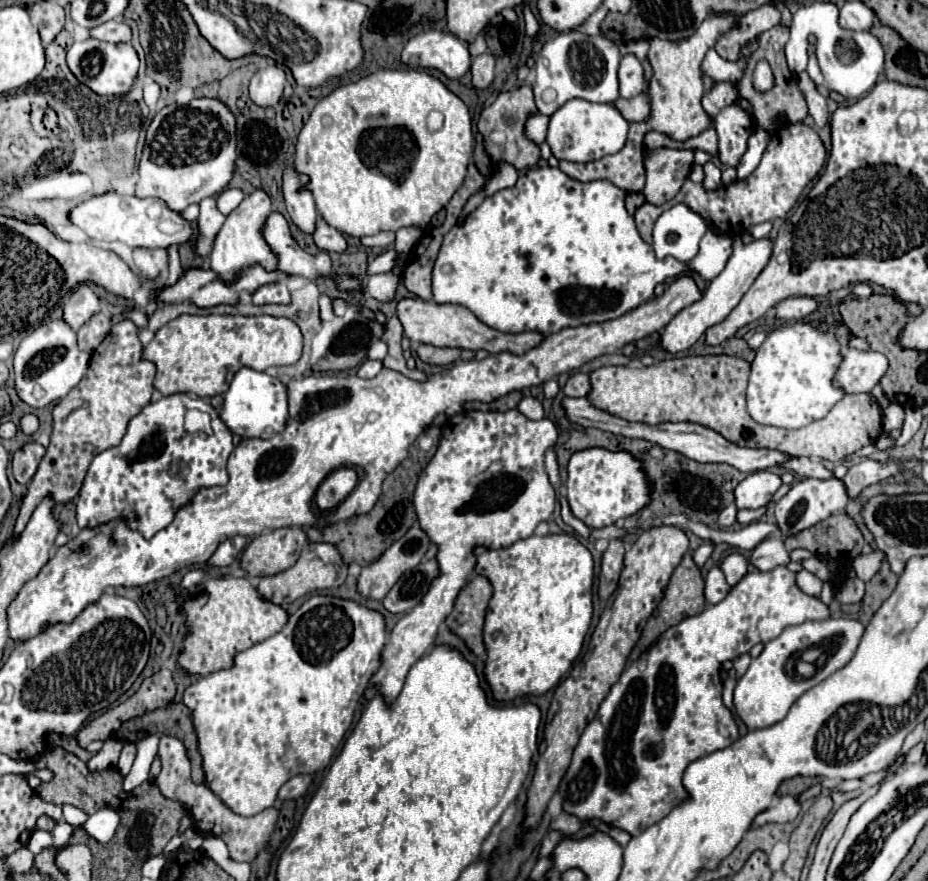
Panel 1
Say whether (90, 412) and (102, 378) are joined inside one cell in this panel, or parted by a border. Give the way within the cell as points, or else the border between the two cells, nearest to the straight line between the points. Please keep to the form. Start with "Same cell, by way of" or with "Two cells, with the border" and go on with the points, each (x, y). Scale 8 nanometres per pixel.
Same cell, by way of (101, 397)

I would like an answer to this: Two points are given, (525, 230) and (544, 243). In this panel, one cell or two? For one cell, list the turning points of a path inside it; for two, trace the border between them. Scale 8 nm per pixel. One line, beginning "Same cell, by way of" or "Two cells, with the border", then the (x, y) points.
Same cell, by way of (531, 243)

